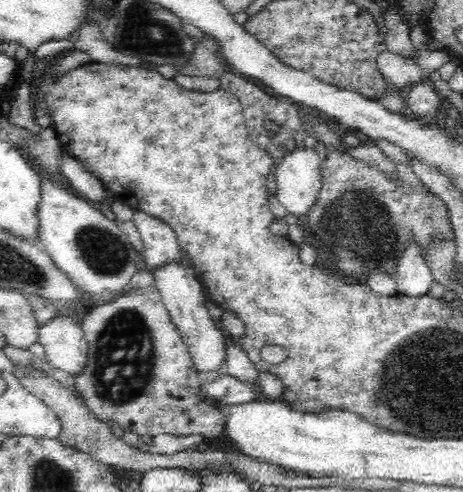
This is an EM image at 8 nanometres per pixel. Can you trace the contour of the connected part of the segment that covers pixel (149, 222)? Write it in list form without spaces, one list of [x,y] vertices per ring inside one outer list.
[[[135,212],[131,218],[144,245],[142,263],[145,268],[164,265],[186,264],[182,258],[182,249],[176,240],[174,231],[162,221],[141,212]]]

